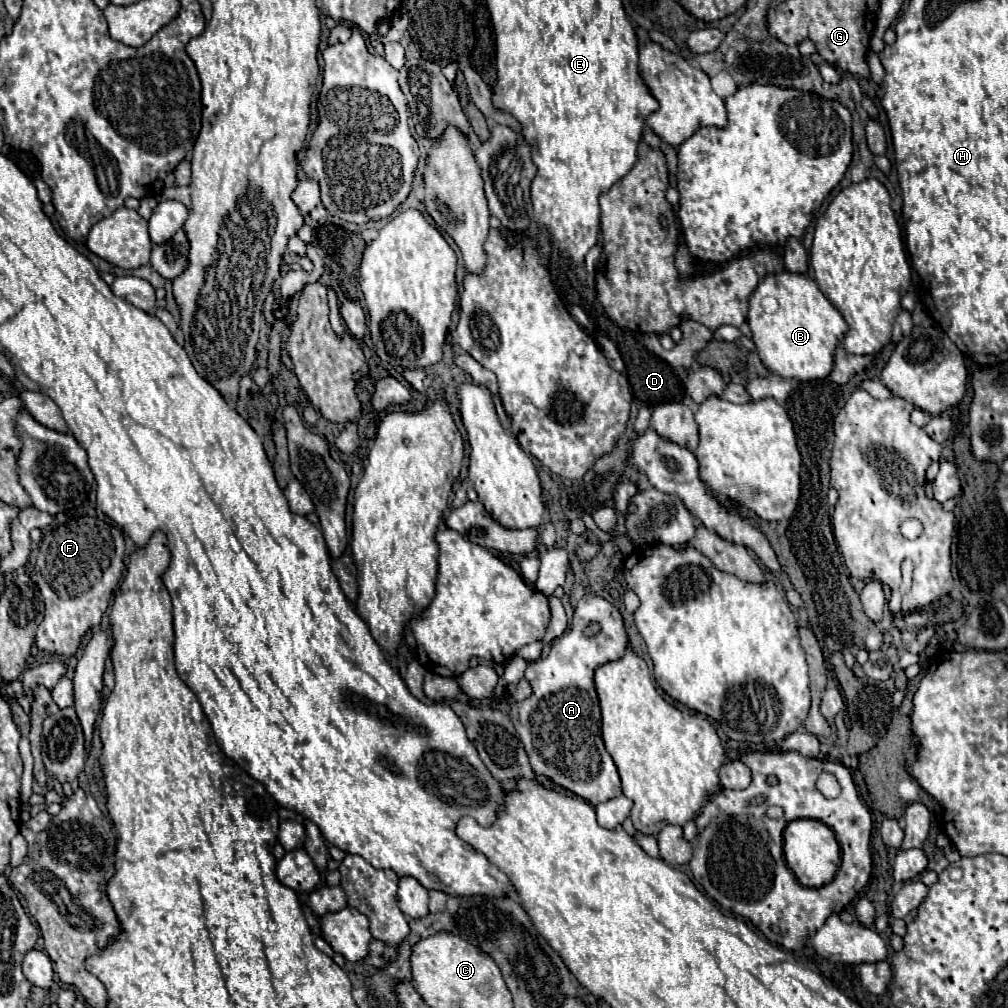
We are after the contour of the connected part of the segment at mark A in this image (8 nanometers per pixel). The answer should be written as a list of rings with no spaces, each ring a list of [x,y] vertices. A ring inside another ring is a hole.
[[[583,596],[575,608],[569,630],[553,642],[545,658],[529,662],[525,678],[531,682],[533,694],[511,708],[513,726],[525,746],[533,772],[587,800],[591,806],[621,794],[617,766],[601,740],[601,714],[593,686],[593,670],[621,658],[625,648],[627,634],[619,610],[605,598]],[[551,688],[557,688],[557,692],[549,692]]]

